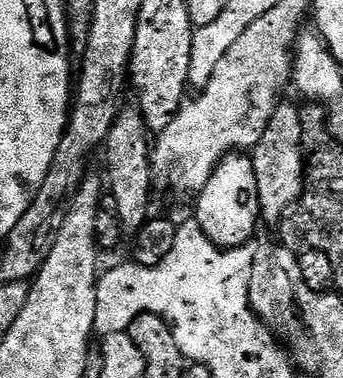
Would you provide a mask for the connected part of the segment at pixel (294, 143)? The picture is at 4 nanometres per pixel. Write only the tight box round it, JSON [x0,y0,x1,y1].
[250,101,306,224]

